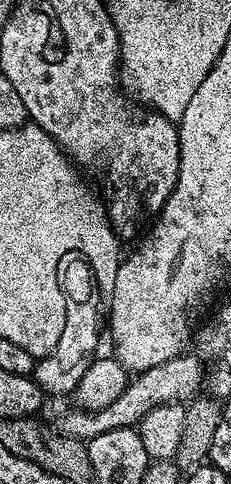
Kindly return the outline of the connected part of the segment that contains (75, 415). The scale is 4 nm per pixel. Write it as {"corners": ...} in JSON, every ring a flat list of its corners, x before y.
{"corners":[[180,353,173,359,159,363,142,373,137,373,126,385,126,388,118,396,115,402,96,411,83,408,73,408,56,422,57,431,65,436,72,436,78,440,88,441,98,434,104,434,108,430,135,427,150,410,164,404,187,403,197,395,199,388,206,384,206,364,199,355,188,356]]}

